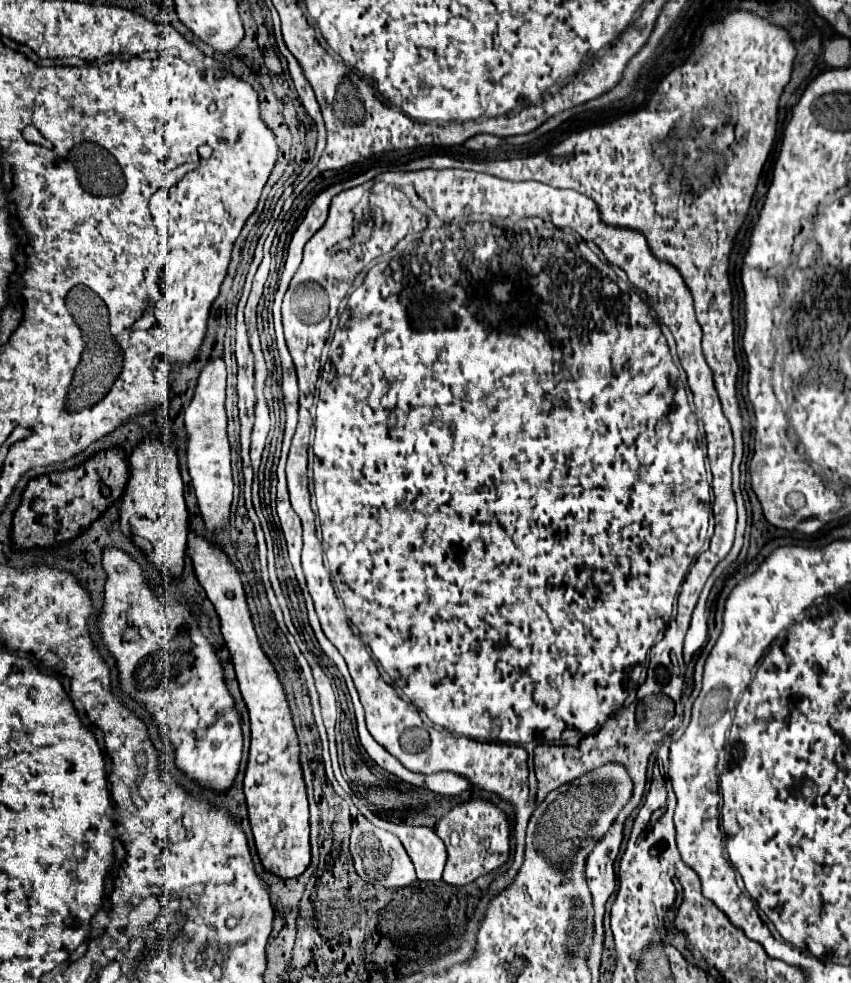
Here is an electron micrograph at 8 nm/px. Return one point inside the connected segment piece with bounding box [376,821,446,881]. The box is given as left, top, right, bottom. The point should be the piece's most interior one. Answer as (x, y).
(425, 848)

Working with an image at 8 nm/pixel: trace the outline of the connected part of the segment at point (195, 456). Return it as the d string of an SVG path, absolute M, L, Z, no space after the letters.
M212 359L202 369L190 407L186 409L188 429L188 471L198 497L198 507L208 535L216 538L226 524L232 503L231 448L228 443L228 419L224 411L226 399L226 365L222 359Z

